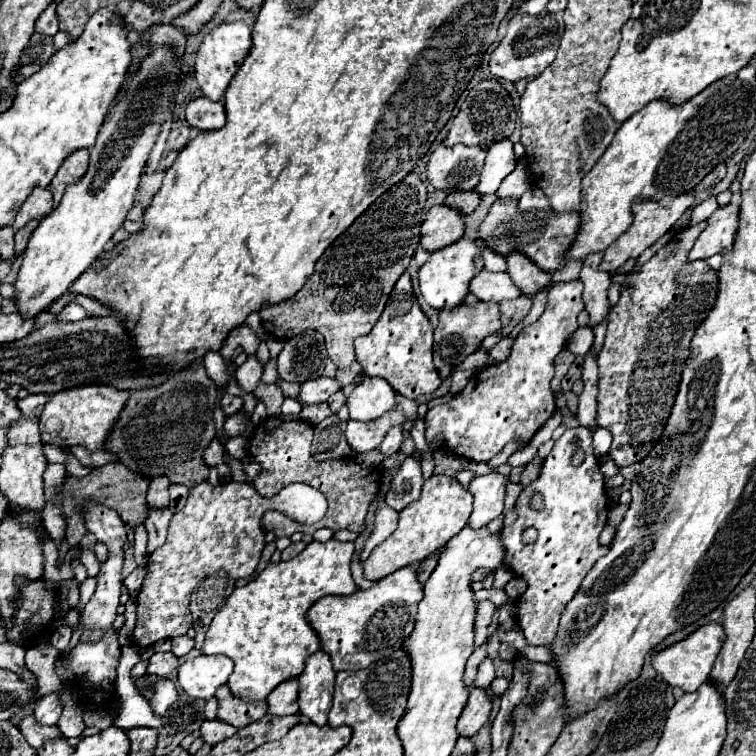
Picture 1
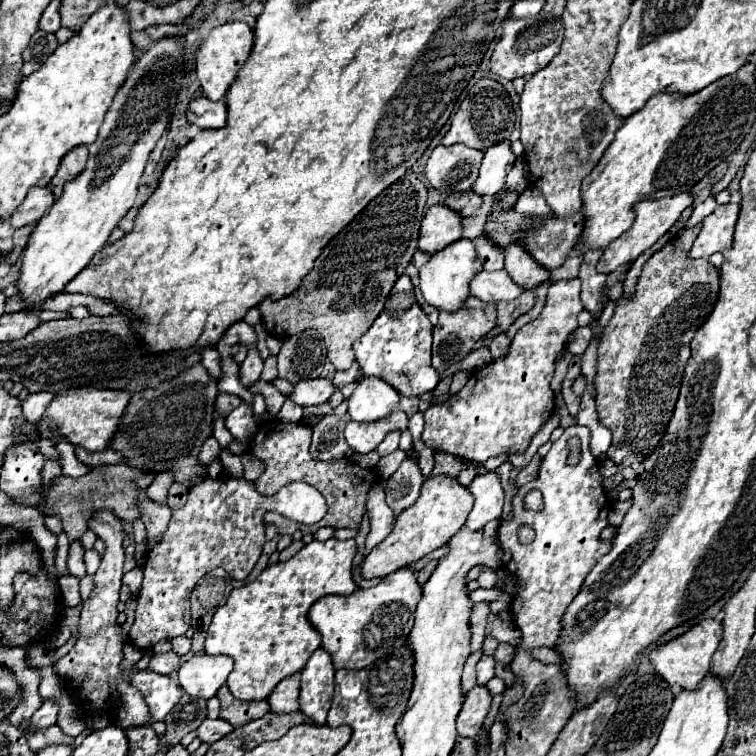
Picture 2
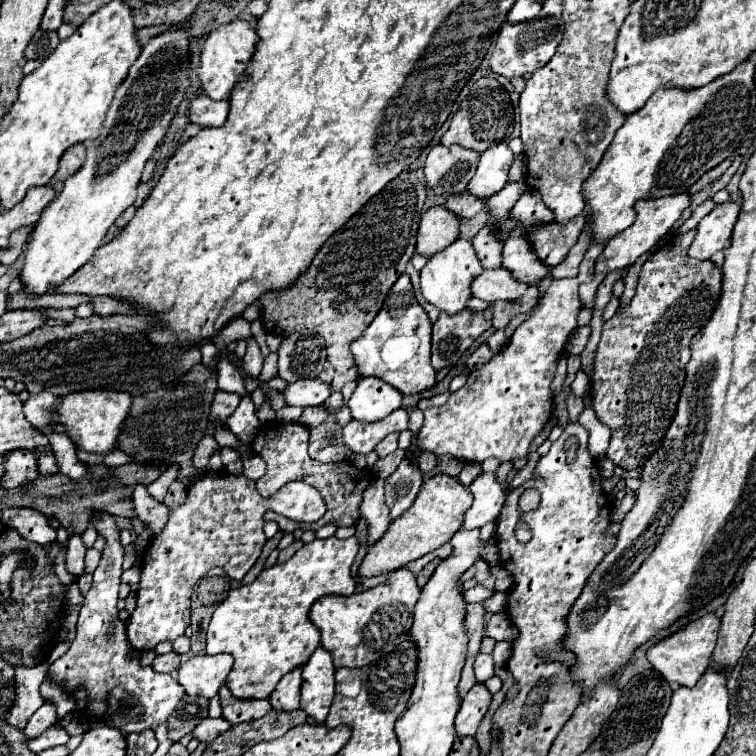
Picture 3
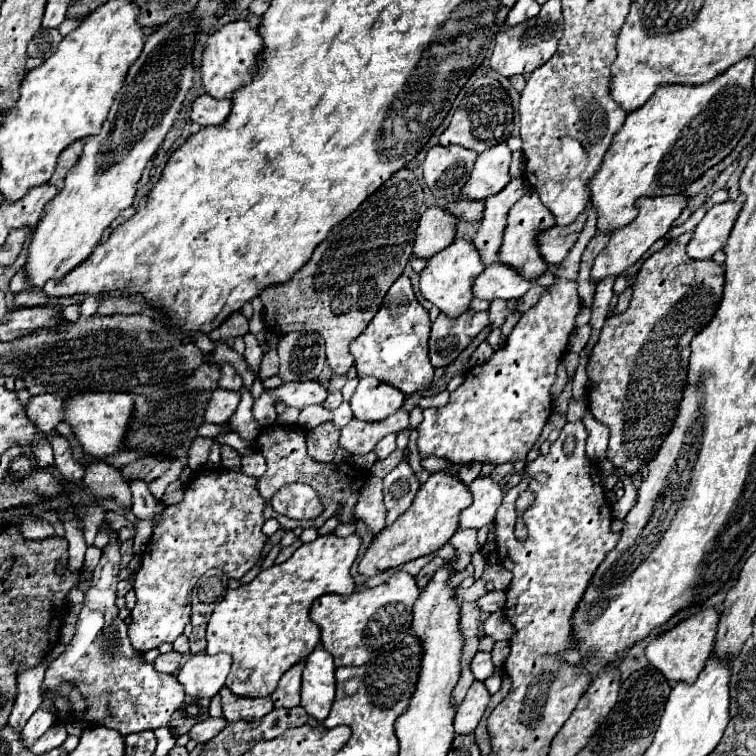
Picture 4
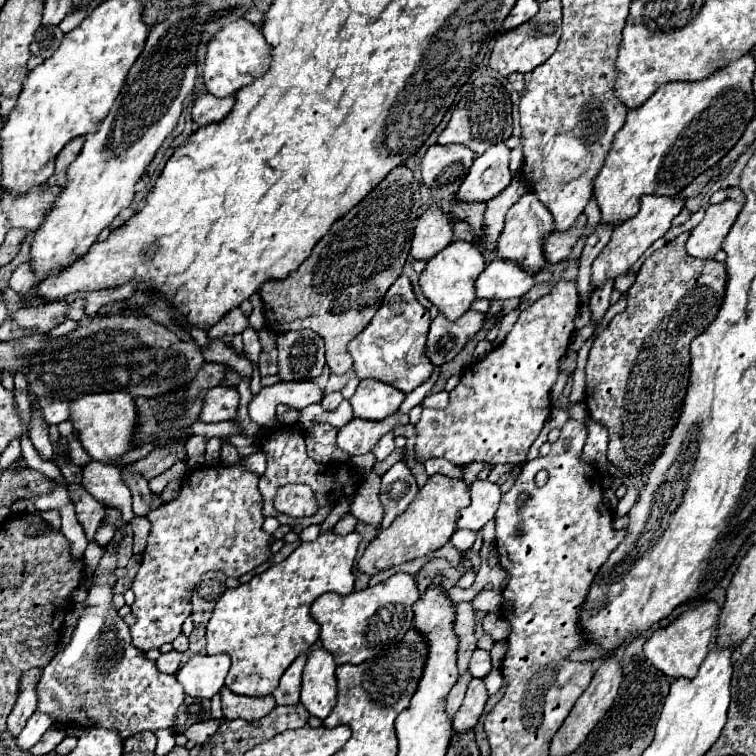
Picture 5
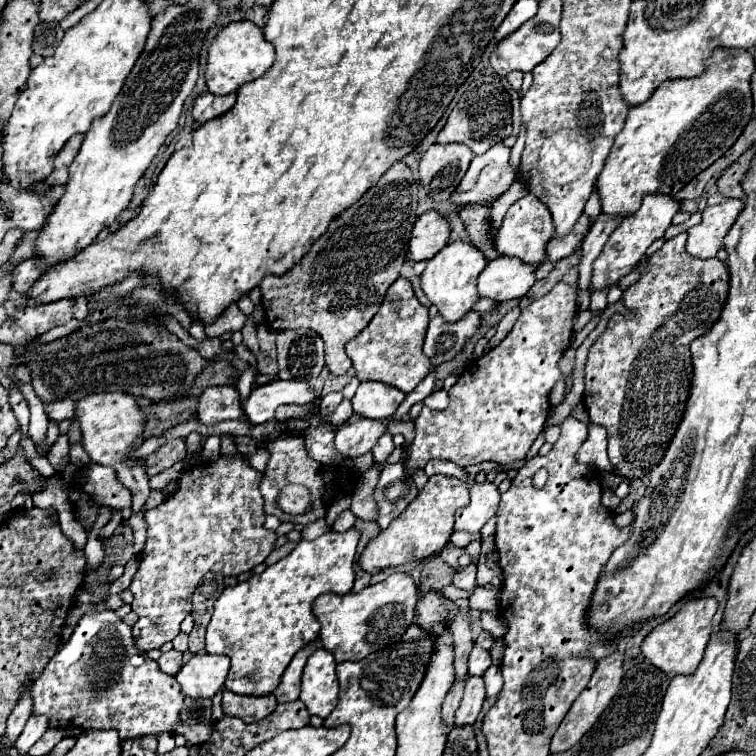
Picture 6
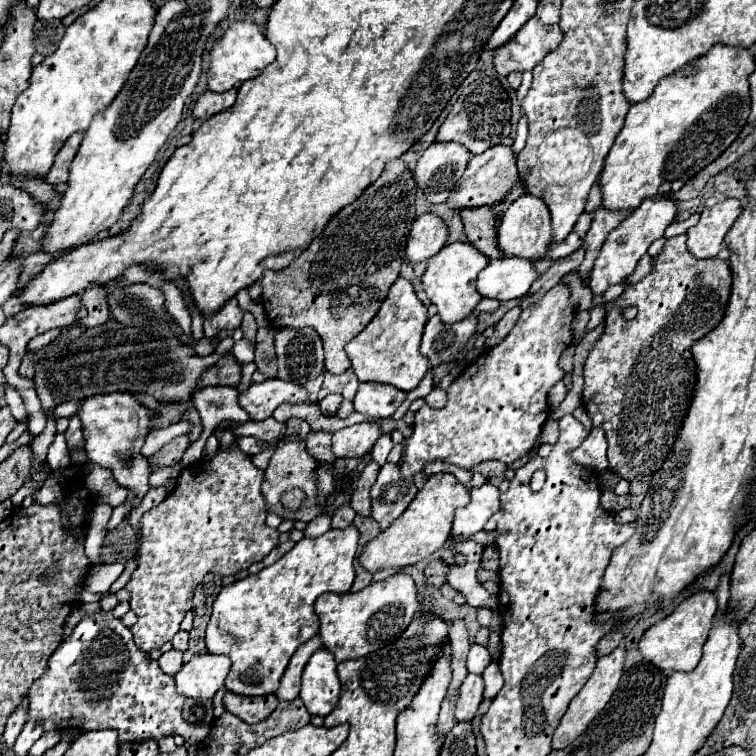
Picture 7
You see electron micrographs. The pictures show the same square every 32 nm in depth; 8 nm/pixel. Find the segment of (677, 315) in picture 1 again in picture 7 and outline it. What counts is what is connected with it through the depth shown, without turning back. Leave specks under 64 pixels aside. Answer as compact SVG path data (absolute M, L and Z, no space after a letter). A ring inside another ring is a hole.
M680 234L680 236L674 236L674 238L668 238L666 244L664 244L664 250L652 258L652 270L646 278L642 278L640 282L628 286L622 296L616 300L616 302L608 302L606 308L610 310L610 314L606 316L606 330L604 334L598 338L598 342L592 346L590 354L588 354L588 360L584 364L584 396L582 396L582 404L588 412L588 416L592 418L592 424L594 426L602 426L606 430L606 438L608 438L608 462L610 462L610 470L616 472L620 478L628 480L628 482L636 482L636 480L650 480L650 476L656 472L656 468L660 468L660 464L666 460L676 436L678 436L678 430L680 430L680 424L684 422L684 416L688 412L688 404L690 404L690 398L692 398L692 392L694 392L694 382L696 382L696 364L692 360L692 352L690 352L690 346L694 340L700 340L702 336L706 336L724 316L724 310L726 310L726 304L728 304L728 298L730 298L730 288L732 288L732 272L730 272L730 266L728 262L720 260L720 258L710 258L710 260L698 260L694 258L688 248L686 248L686 234ZM624 308L636 308L636 316L634 318L626 318L622 314Z

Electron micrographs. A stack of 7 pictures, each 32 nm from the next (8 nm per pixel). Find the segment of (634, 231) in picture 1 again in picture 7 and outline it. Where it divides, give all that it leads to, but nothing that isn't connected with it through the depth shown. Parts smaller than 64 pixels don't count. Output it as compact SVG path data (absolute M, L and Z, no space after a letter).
M652 196L646 198L640 208L636 208L630 216L626 216L618 228L614 228L604 242L604 248L600 250L594 268L592 268L592 278L590 278L590 290L594 294L604 294L610 286L622 284L628 274L634 272L638 260L646 254L648 246L664 236L664 230L672 224L676 216L676 202L668 196Z

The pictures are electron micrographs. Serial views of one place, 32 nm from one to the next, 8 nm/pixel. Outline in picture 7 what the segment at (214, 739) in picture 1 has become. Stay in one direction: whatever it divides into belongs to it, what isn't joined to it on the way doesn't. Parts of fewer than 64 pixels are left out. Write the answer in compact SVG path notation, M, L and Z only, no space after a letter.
M110 612L104 616L108 620L100 616L82 618L74 632L56 648L48 670L28 690L28 720L44 720L44 730L114 728L120 742L160 740L174 734L184 736L188 744L202 742L210 727L182 720L184 696L176 692L174 676L164 674L146 652L138 652L132 632L122 620Z

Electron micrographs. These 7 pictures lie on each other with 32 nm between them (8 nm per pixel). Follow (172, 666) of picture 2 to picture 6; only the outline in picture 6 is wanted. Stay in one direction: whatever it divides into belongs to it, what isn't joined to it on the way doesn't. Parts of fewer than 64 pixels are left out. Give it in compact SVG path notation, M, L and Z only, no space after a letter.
M170 650L170 652L164 652L160 658L158 658L158 668L166 674L178 674L182 666L182 652L178 650Z

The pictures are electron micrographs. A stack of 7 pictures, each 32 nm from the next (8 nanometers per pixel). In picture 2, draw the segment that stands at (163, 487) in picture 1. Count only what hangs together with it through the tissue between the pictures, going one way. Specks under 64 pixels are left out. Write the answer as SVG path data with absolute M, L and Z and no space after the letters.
M160 474L154 478L154 482L148 486L146 490L146 496L152 500L152 502L158 502L158 504L166 504L166 496L168 496L168 488L172 484L172 476L168 474Z

